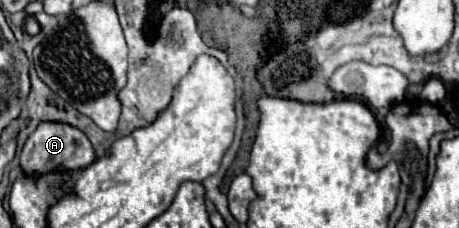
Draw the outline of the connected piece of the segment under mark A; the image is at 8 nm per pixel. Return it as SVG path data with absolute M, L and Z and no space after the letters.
M40 121L38 127L30 133L26 139L22 153L20 153L20 167L26 173L32 171L52 171L56 167L66 167L66 169L82 169L94 161L94 149L88 137L78 129L62 121Z

